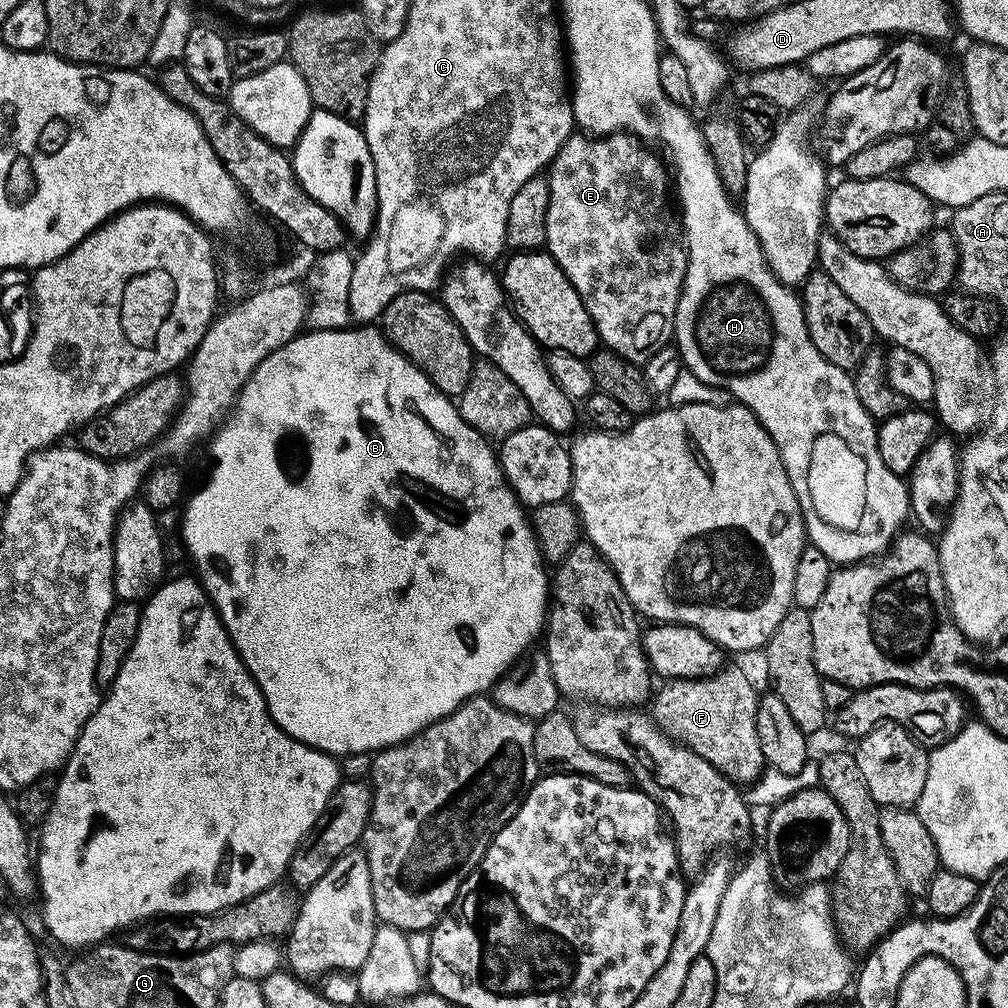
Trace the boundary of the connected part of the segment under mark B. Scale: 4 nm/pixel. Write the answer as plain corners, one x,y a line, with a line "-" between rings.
356,326
351,330
338,332
305,331
286,342
278,350
274,350
250,374
250,378
236,395
236,403
232,405
227,416
210,437
212,444
212,460
216,465
208,476
208,481
187,497
184,508
184,548
196,567
195,575
204,587
204,593
210,597
212,604
220,615
222,626
228,631
230,642
236,647
236,653
246,670
254,678
258,690
262,690
264,701
272,721
298,742
317,748
319,752
327,752
333,757
349,756
351,752
377,753
381,748
388,748
391,744
401,744
416,732
421,732
426,726
446,718
456,708
461,708
470,698
485,695
496,685
497,680
533,647
532,644
541,639
546,628
546,617
550,603
550,572
546,567
544,555
540,553
540,543
536,540
536,532
530,523
529,513
525,505
514,494
508,485
508,480
500,468
500,457
497,449
490,445
489,437
481,432
475,432
462,418
459,407
454,403
453,397
445,396
439,392
426,378
426,374
411,360
403,356
388,337
376,326

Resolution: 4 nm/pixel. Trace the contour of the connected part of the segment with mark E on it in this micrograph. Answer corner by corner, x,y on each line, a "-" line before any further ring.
588,134
569,136
565,144
558,150
558,154
546,172
550,186
550,206
546,210
546,238
544,239
548,255
554,258
554,262
558,262
565,278
571,282
572,289
582,298
582,302
596,327
599,343
605,349
616,352
639,366
643,365
654,354
658,354
658,350
669,347
670,341
673,339
676,330
678,298
682,294
686,266
688,265
688,250
682,239
681,225
674,212
674,217
672,217
672,212
668,209
668,196
670,200
669,169
665,165
664,169
650,153
644,151
648,151
645,145
631,134
613,134
599,138
593,138

